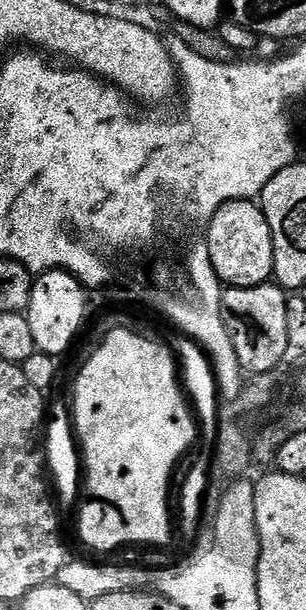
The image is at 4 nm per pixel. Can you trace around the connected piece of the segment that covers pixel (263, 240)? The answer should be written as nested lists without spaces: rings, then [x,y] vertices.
[[[229,200],[210,220],[210,233],[204,236],[212,266],[223,285],[251,288],[267,283],[274,274],[274,239],[268,218],[254,200]]]

